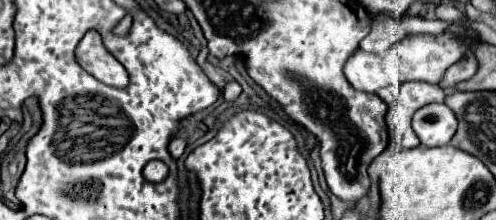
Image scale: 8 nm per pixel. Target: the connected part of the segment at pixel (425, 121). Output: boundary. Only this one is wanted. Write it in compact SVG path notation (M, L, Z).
M447 104L425 106L413 114L413 130L423 146L445 146L457 130L457 120Z

